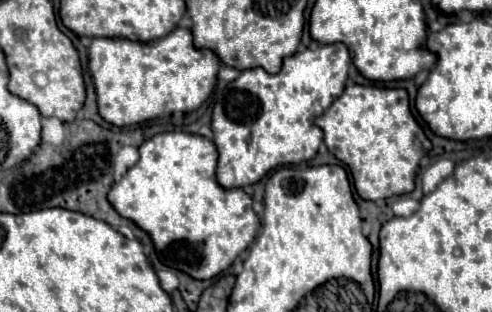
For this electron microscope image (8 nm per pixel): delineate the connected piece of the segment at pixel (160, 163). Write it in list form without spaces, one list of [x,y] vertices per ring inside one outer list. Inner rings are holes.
[[[184,131],[160,133],[140,145],[140,161],[108,191],[108,201],[118,215],[134,221],[150,235],[160,263],[200,281],[212,279],[228,269],[234,259],[254,241],[260,227],[258,217],[252,211],[252,197],[242,189],[222,189],[218,185],[216,155],[218,151],[214,143],[206,137]]]

